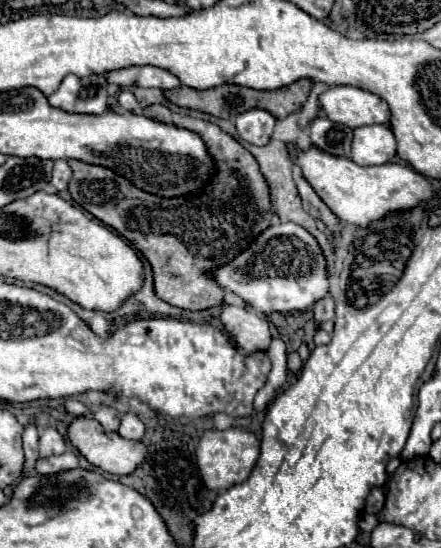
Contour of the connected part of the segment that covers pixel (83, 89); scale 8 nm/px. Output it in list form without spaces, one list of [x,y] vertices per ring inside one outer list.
[[[70,74],[48,98],[48,104],[72,114],[102,114],[108,108],[106,86],[104,76],[78,78]]]

